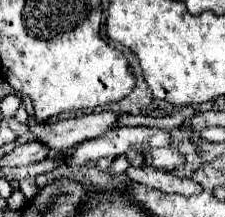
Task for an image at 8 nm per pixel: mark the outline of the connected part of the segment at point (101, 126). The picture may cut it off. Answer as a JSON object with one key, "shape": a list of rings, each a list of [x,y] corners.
{"shape":[[[18,94],[22,97],[23,104],[30,118],[28,118],[28,128],[30,134],[36,140],[42,140],[42,144],[46,144],[50,150],[62,152],[72,148],[74,144],[80,144],[84,140],[102,136],[104,132],[108,132],[118,114],[116,112],[90,112],[90,114],[82,114],[78,118],[70,118],[70,120],[60,120],[54,124],[40,124],[34,116],[32,101],[28,96]]]}

